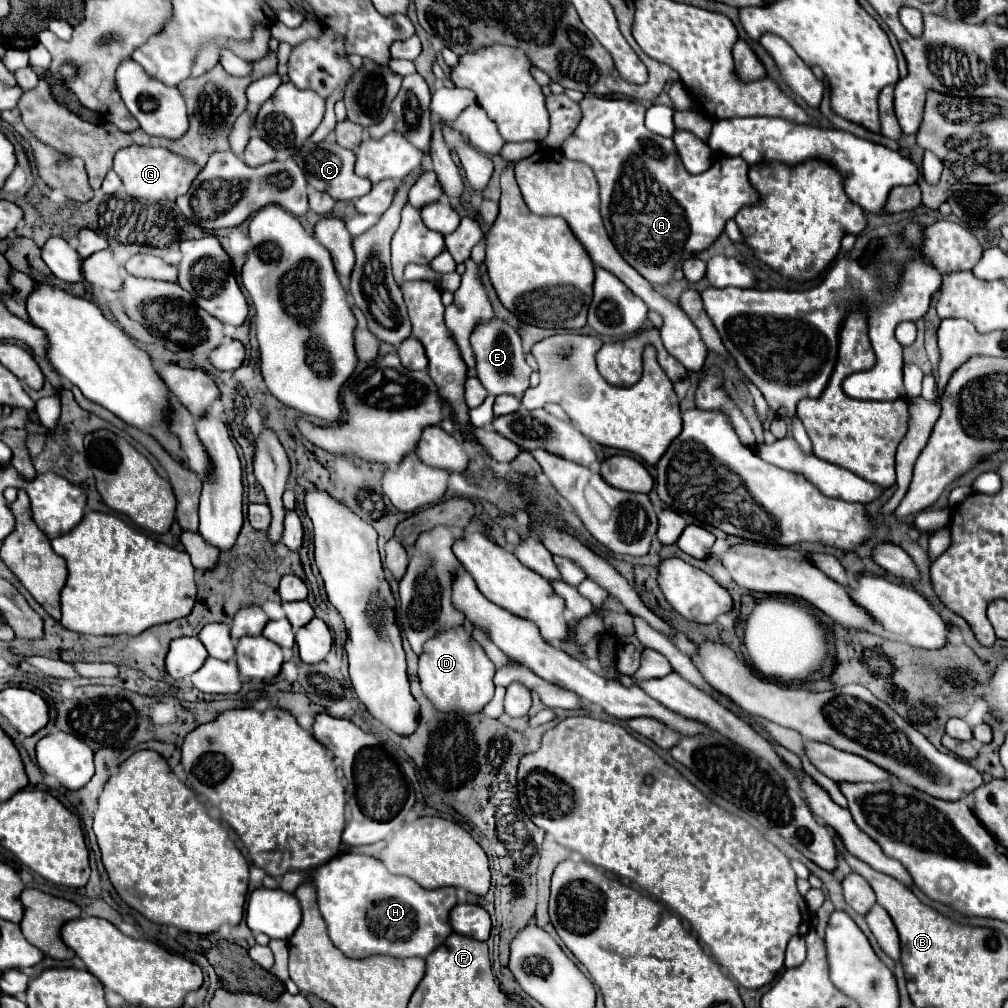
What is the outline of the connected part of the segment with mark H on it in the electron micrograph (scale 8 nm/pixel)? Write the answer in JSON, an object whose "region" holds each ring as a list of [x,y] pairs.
{"region":[[[361,854],[335,856],[331,858],[331,862],[319,866],[313,872],[313,884],[317,888],[319,910],[327,922],[329,938],[349,958],[367,958],[371,954],[387,954],[395,958],[425,958],[453,932],[449,924],[449,912],[457,904],[455,888],[425,890],[411,878],[389,874],[389,870],[377,858]]]}

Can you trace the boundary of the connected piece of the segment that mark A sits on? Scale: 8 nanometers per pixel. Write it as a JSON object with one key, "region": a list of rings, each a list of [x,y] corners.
{"region":[[[587,96],[581,102],[583,118],[575,132],[563,142],[561,150],[567,158],[585,162],[593,168],[599,180],[601,192],[601,216],[605,228],[619,250],[619,254],[651,284],[667,284],[671,280],[684,278],[679,268],[679,258],[697,254],[711,246],[725,230],[727,220],[743,206],[753,206],[759,202],[759,194],[749,182],[749,166],[739,156],[723,156],[713,162],[713,166],[703,174],[689,174],[677,154],[671,138],[661,138],[647,130],[645,108],[627,98],[601,98]]]}

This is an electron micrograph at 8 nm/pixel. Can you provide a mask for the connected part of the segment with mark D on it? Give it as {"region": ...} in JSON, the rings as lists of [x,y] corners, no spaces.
{"region":[[[463,626],[427,640],[423,654],[419,656],[419,680],[423,694],[439,712],[481,712],[493,698],[493,676],[495,664],[487,658],[485,650],[471,640]]]}

